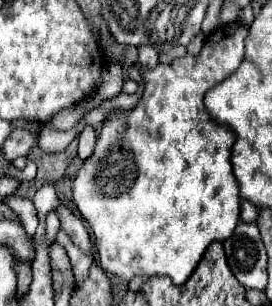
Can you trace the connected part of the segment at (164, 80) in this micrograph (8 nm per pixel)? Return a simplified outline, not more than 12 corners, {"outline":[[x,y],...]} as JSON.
{"outline":[[249,27],[143,69],[73,183],[99,263],[183,285],[241,211],[203,97]]}

